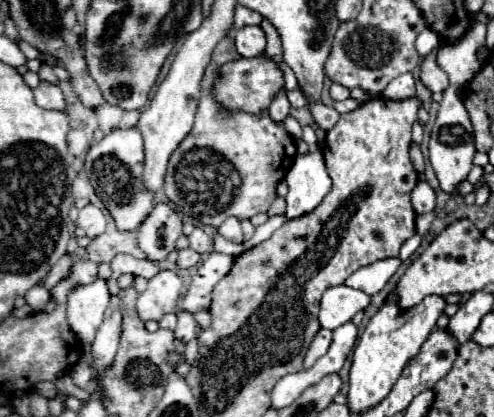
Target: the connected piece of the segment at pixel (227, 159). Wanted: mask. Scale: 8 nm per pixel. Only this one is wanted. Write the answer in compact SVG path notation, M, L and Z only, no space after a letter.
M224 37L214 49L212 63L204 73L194 127L172 153L164 179L164 193L178 211L212 227L220 227L222 221L232 215L242 221L266 211L276 199L276 185L286 177L296 159L294 139L286 133L284 125L274 123L268 113L248 115L236 111L232 117L222 117L220 105L212 97L212 85L218 67L234 59L238 59L234 39Z

